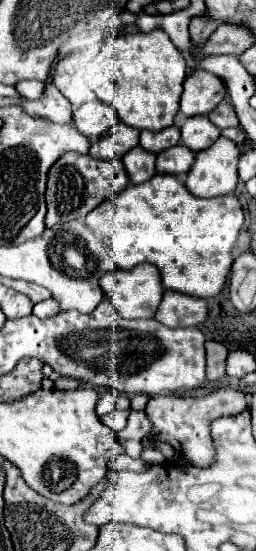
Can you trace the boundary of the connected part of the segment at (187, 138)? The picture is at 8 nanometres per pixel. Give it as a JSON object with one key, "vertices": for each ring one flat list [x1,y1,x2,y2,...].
{"vertices":[[192,116,184,120,180,134,184,146,188,146,194,152,200,152,212,146,212,142,220,136,220,128,212,126,212,122,206,116]]}

